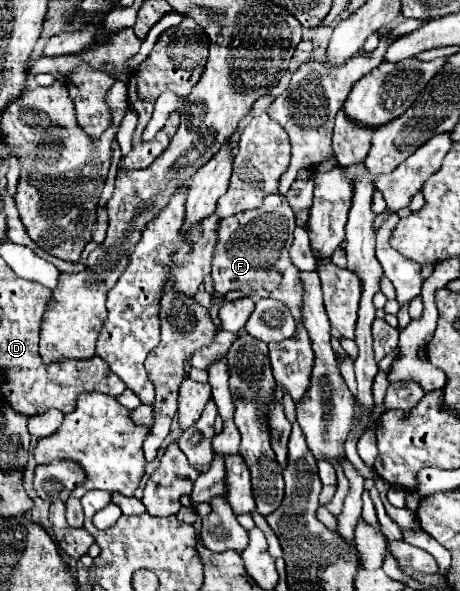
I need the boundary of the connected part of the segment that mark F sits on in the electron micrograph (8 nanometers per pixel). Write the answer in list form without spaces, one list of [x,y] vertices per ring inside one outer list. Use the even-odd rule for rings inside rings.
[[[271,193],[267,201],[255,211],[243,211],[229,219],[223,219],[219,225],[219,241],[215,247],[213,257],[213,283],[215,293],[211,295],[209,313],[213,319],[213,325],[217,331],[221,331],[219,325],[219,309],[225,303],[225,295],[233,289],[241,289],[249,295],[259,297],[273,297],[283,301],[297,323],[301,323],[303,315],[299,305],[303,305],[303,285],[299,285],[299,269],[289,259],[289,247],[293,241],[295,231],[295,213],[291,205],[285,201],[283,195]]]

